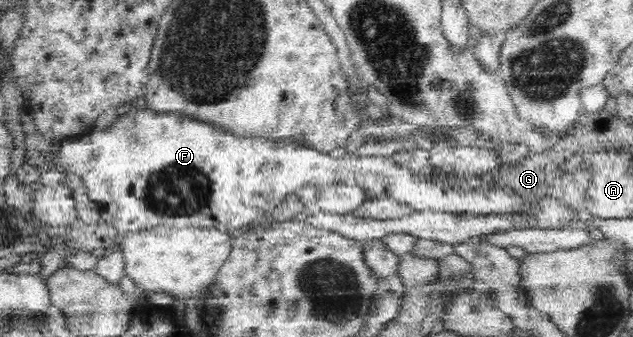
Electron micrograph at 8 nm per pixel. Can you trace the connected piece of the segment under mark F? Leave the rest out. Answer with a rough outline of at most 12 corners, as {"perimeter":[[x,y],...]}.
{"perimeter":[[129,108],[27,151],[80,176],[120,235],[245,231],[303,184],[349,180],[413,211],[525,208],[392,157],[242,137]]}

